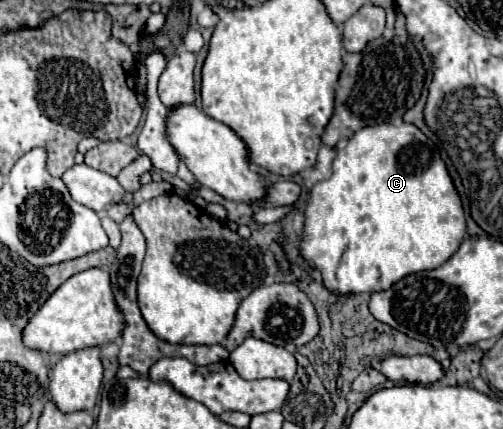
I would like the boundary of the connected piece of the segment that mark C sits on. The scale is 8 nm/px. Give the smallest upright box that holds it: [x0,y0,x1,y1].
[300,123,466,295]

